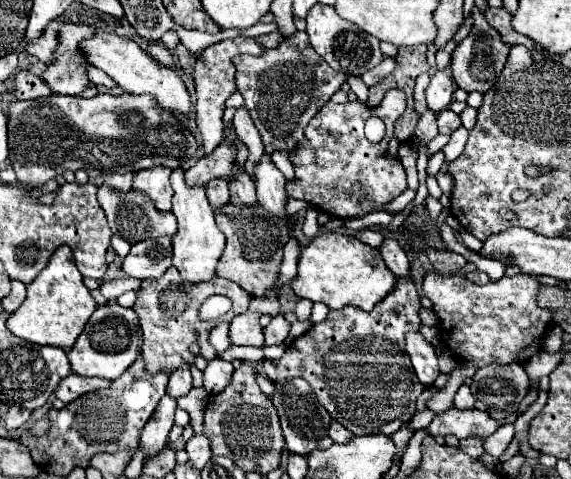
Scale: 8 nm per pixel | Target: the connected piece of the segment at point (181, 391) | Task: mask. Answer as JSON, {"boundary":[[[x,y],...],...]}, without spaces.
{"boundary":[[[184,365],[184,367],[176,369],[176,371],[170,375],[170,383],[168,383],[168,391],[166,391],[166,393],[176,399],[176,397],[186,395],[190,389],[192,389],[192,377],[190,377],[188,365]]]}

